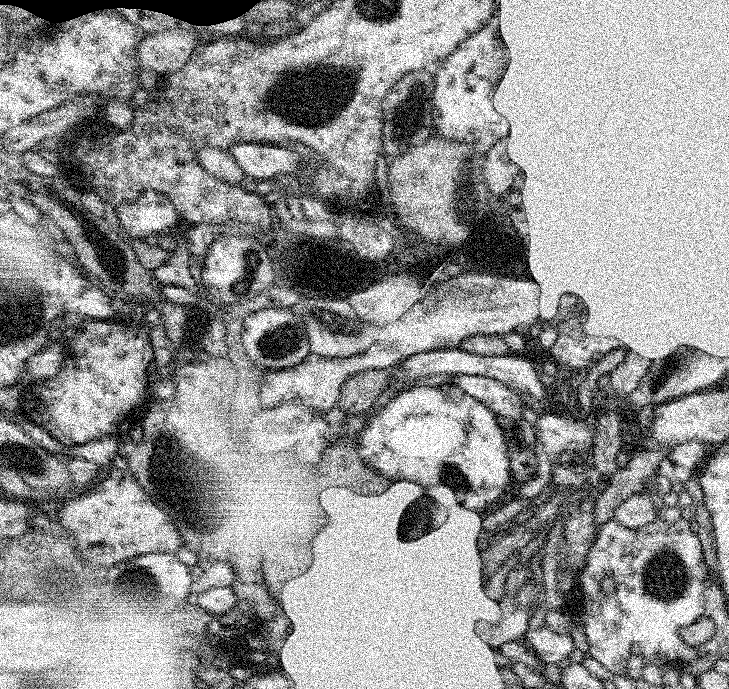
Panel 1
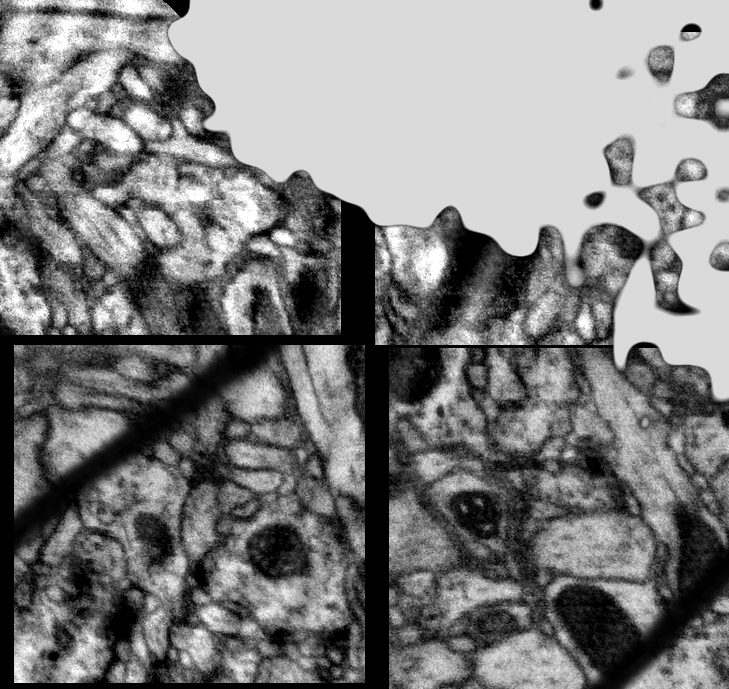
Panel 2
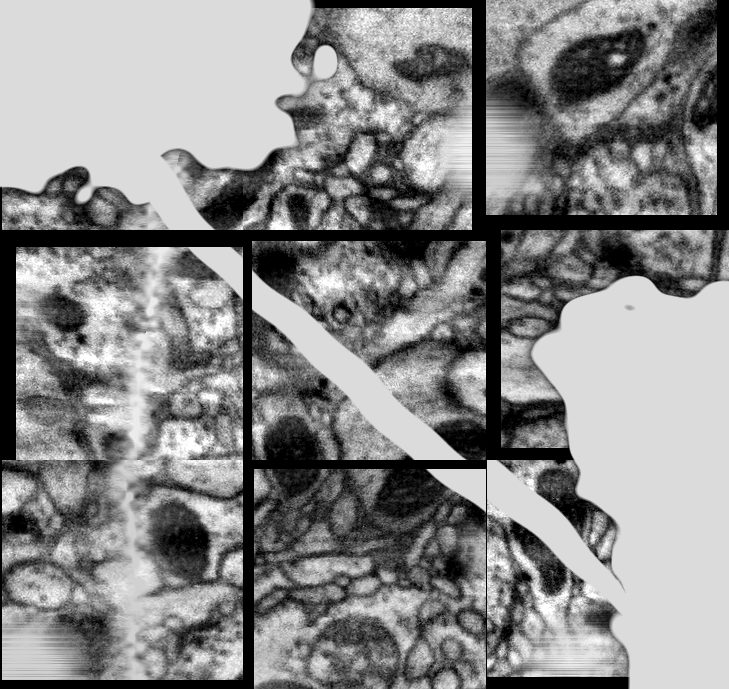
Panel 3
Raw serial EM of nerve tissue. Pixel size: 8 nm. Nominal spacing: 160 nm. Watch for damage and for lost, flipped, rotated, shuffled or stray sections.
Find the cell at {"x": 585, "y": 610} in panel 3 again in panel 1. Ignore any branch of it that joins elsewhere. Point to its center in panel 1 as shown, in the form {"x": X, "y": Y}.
{"x": 580, "y": 684}

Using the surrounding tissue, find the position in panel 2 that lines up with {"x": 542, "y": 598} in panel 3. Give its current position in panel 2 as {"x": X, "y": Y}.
{"x": 168, "y": 620}

